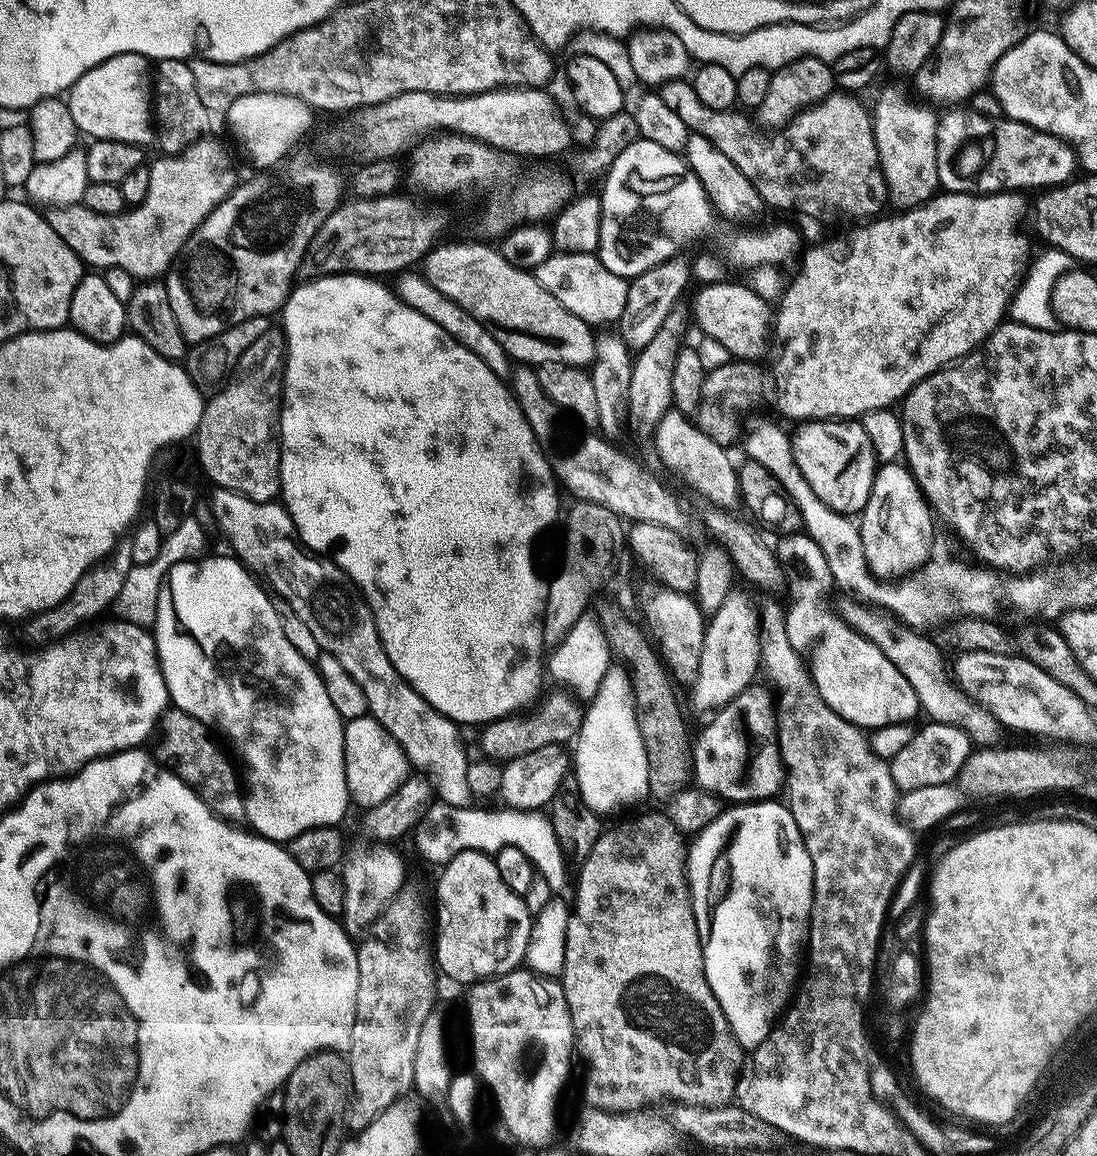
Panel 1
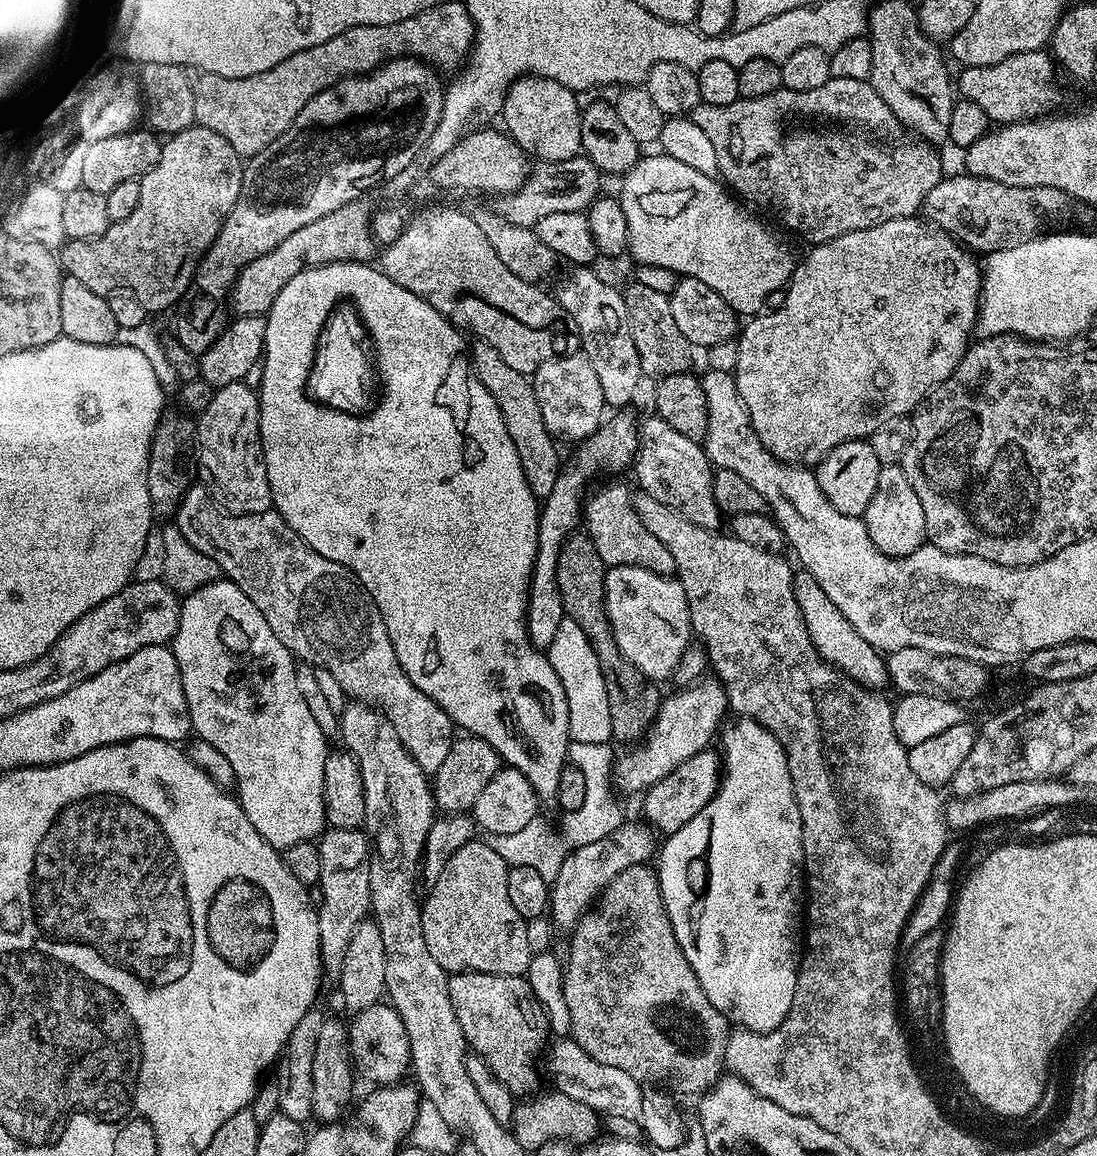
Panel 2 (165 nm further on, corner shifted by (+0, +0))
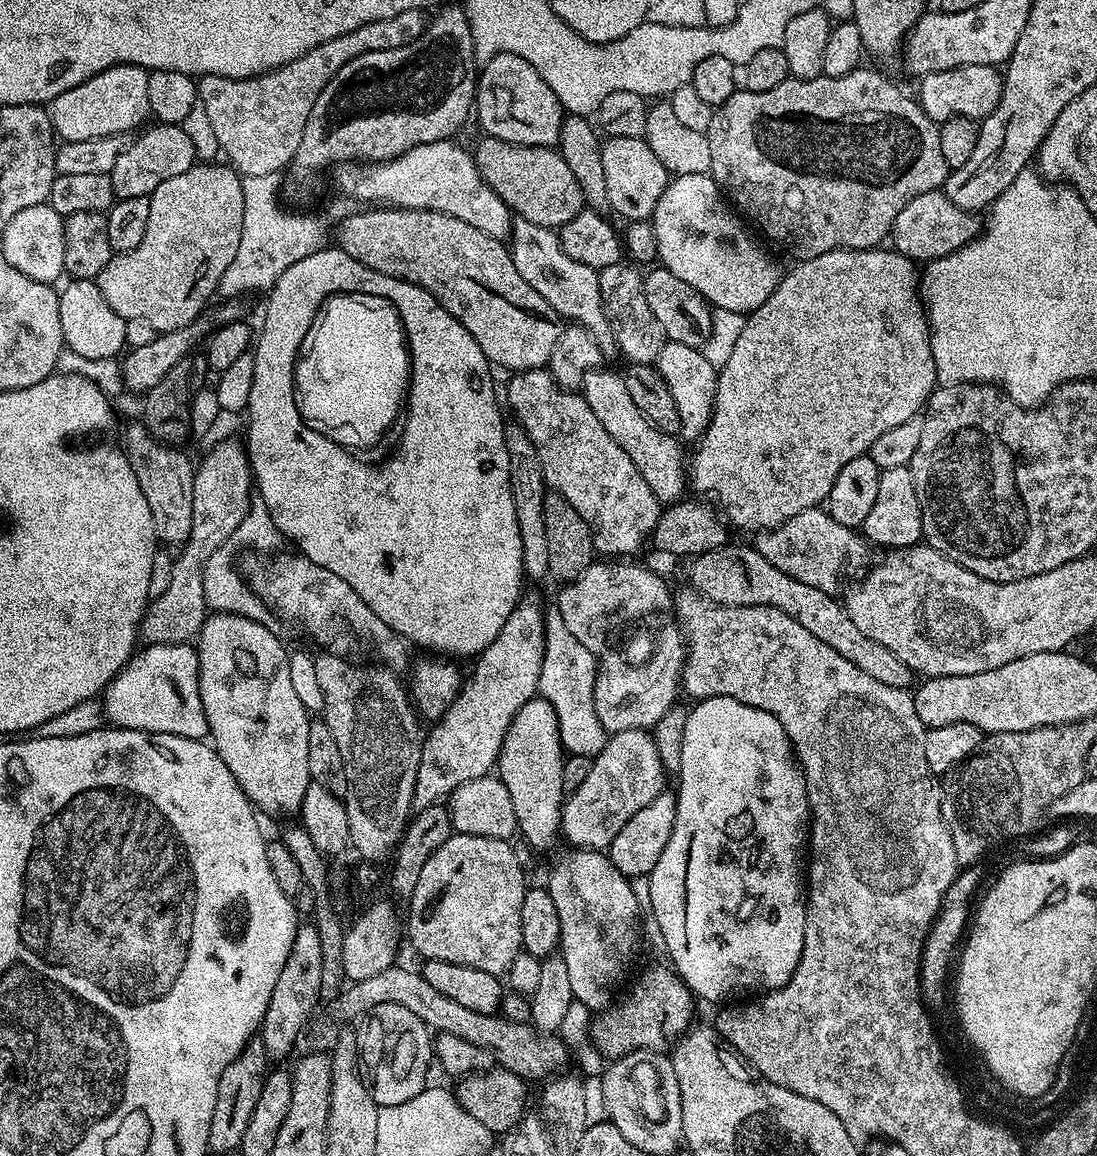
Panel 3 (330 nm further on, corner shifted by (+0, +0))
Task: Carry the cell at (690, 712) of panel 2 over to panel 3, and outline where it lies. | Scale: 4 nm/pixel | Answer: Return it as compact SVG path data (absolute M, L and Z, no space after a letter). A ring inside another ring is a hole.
M624 730L611 733L604 749L593 759L586 782L582 782L582 786L578 786L578 790L564 801L564 807L560 810L560 830L563 839L568 839L572 843L569 845L576 850L609 849L614 836L622 826L625 826L638 810L642 810L648 803L653 802L657 795L665 791L664 779L666 773L658 748L652 740L651 731Z

